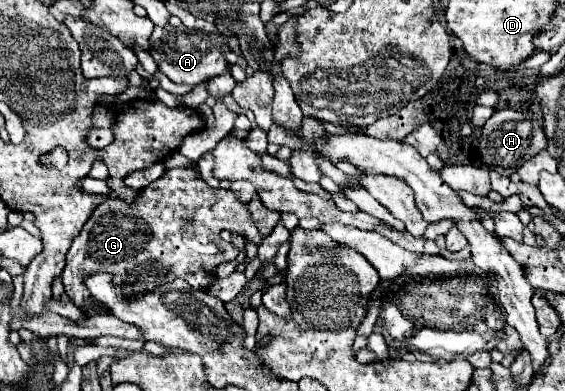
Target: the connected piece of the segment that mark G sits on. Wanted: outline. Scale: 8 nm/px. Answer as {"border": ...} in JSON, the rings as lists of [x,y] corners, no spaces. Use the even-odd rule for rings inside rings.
{"border":[[[169,169],[161,179],[143,189],[129,209],[121,199],[105,199],[95,209],[67,253],[67,265],[63,269],[65,293],[87,315],[95,307],[107,309],[85,289],[83,279],[93,273],[111,273],[113,287],[121,297],[139,297],[157,291],[175,279],[185,279],[197,291],[209,291],[217,277],[217,265],[231,262],[239,254],[219,233],[225,227],[249,225],[255,223],[247,205],[241,205],[231,191],[207,187],[195,169]],[[131,217],[143,221],[129,221]]]}

